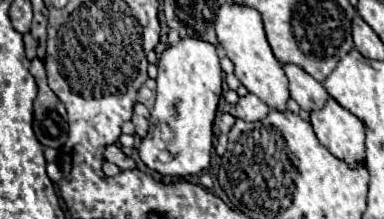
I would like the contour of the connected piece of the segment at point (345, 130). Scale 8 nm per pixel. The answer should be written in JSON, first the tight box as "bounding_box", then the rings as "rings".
{"bounding_box":[311,98,365,168],"rings":[[[333,98],[319,112],[311,112],[311,124],[319,142],[339,160],[357,168],[365,162],[365,126]]]}

